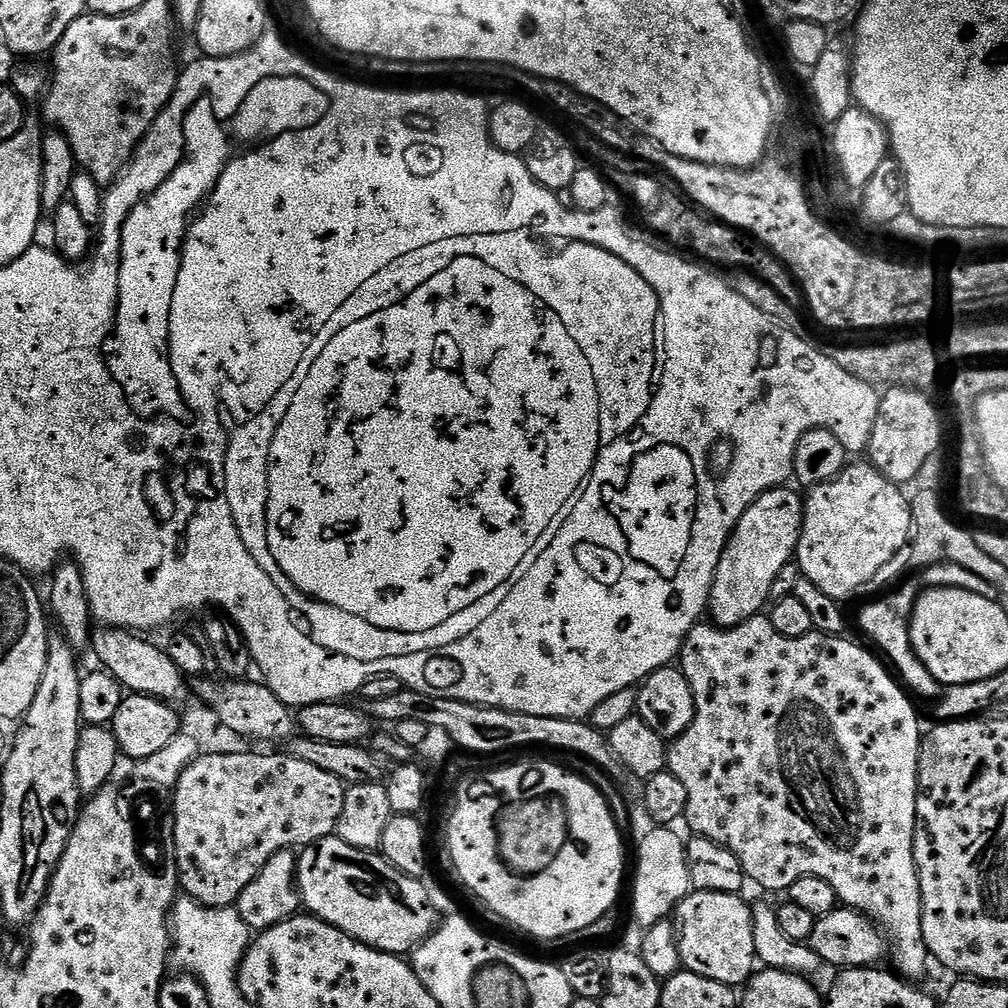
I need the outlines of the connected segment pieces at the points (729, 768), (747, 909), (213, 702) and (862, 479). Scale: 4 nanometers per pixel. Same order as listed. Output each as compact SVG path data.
M761 614L751 616L746 622L742 622L737 628L720 628L717 624L711 622L701 622L696 624L690 630L690 634L684 639L684 645L680 647L680 655L678 657L678 667L683 672L685 678L690 682L690 690L694 694L694 706L696 713L694 714L694 722L684 731L677 740L671 741L668 749L668 766L667 771L673 772L678 778L678 782L682 782L682 786L686 786L686 810L684 811L684 820L693 829L691 830L697 836L705 836L714 842L718 842L718 846L726 846L726 850L730 850L738 858L738 862L742 866L745 877L749 881L752 880L760 888L765 888L768 892L787 893L790 886L794 886L794 882L798 882L798 878L803 876L813 876L814 878L822 878L822 882L830 882L830 886L834 886L834 894L837 901L843 907L852 909L853 912L861 912L863 916L867 916L873 924L877 925L886 937L887 943L896 953L893 954L892 960L896 963L895 971L899 973L903 979L909 982L919 981L919 976L927 970L930 965L930 957L928 947L924 941L922 934L922 894L920 893L920 883L918 882L918 870L914 862L914 830L916 829L916 799L918 798L918 762L920 761L920 745L922 743L922 728L920 732L920 716L916 713L916 708L912 705L913 697L902 687L901 681L887 667L883 668L870 653L864 648L859 648L854 641L848 640L844 636L824 636L821 632L811 631L802 638L786 638L786 634L778 634L778 630L774 630L771 619L767 615Z
M689 892L686 899L676 908L674 913L674 923L676 925L676 937L678 938L678 946L680 947L680 963L685 969L694 974L702 974L702 978L714 978L714 982L722 982L733 986L747 985L752 979L758 968L756 951L754 950L754 922L752 921L752 910L749 901L744 901L745 897L740 894L722 894L721 892Z
M199 679L194 686L194 694L201 699L203 705L213 708L218 714L219 723L238 732L244 738L252 742L260 740L291 740L298 728L298 720L293 709L283 704L281 700L268 688L268 685L255 680L227 681L225 688L218 682Z
M855 462L849 463L845 467L844 471L839 472L836 477L830 482L825 484L817 484L811 489L812 492L809 496L806 496L804 500L804 521L802 522L802 530L800 531L800 541L796 547L796 554L794 557L795 563L799 564L803 579L814 582L814 586L818 586L818 590L822 590L822 594L826 594L830 598L841 602L847 602L852 595L855 594L859 588L864 588L892 559L895 558L896 552L900 552L909 547L912 534L912 510L910 507L909 497L903 496L901 485L890 482L879 472L877 468L873 468L871 463L863 462L864 464L855 464Z

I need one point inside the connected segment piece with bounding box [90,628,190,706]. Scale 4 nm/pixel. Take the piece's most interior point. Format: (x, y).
(140, 667)

